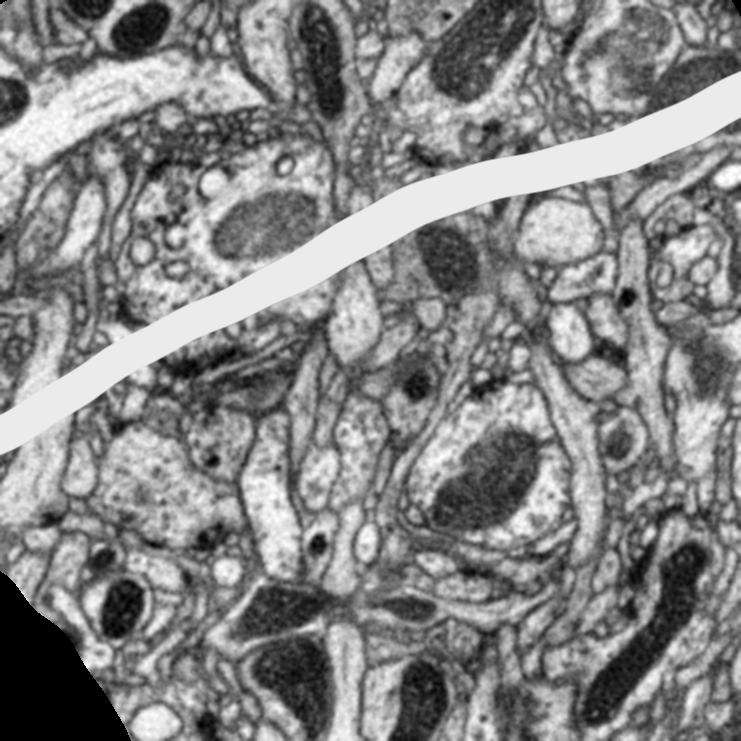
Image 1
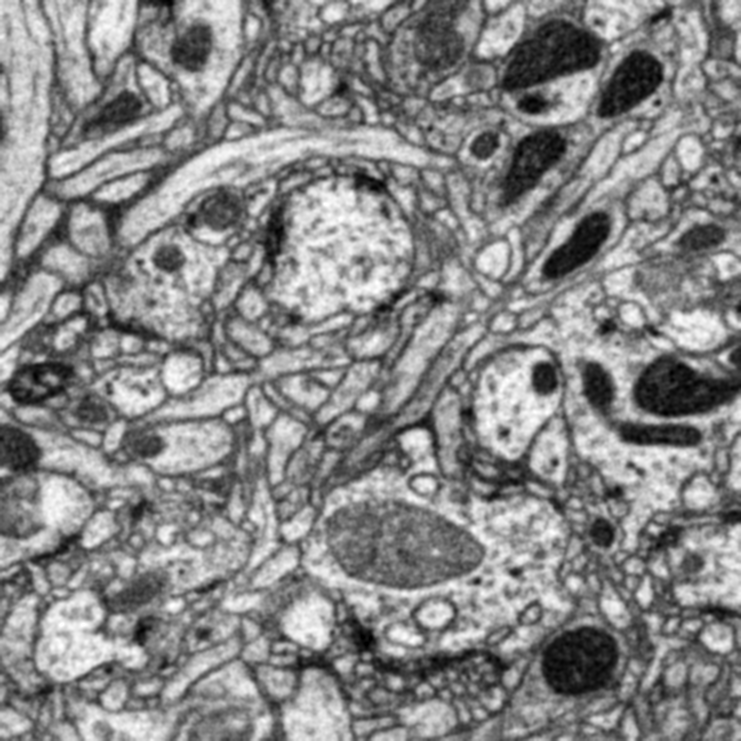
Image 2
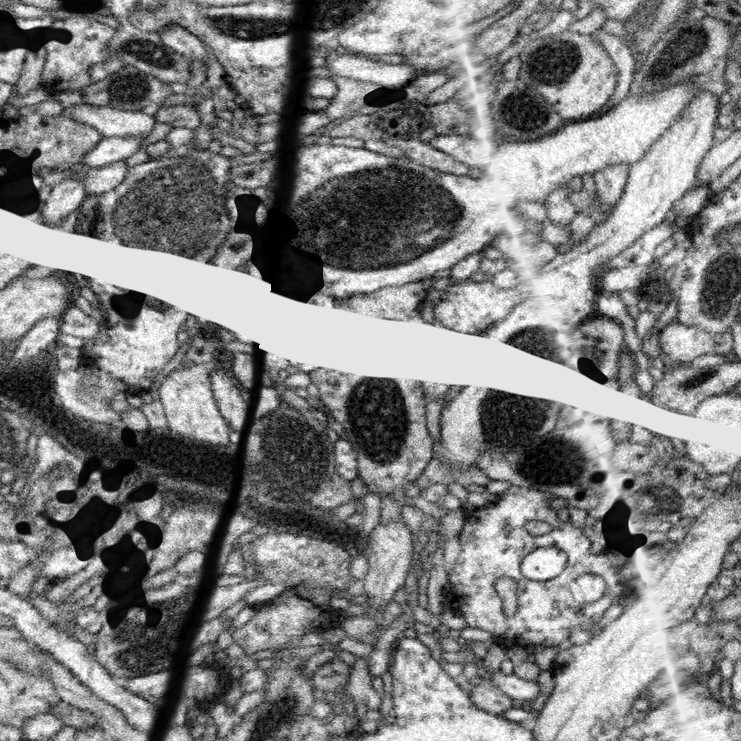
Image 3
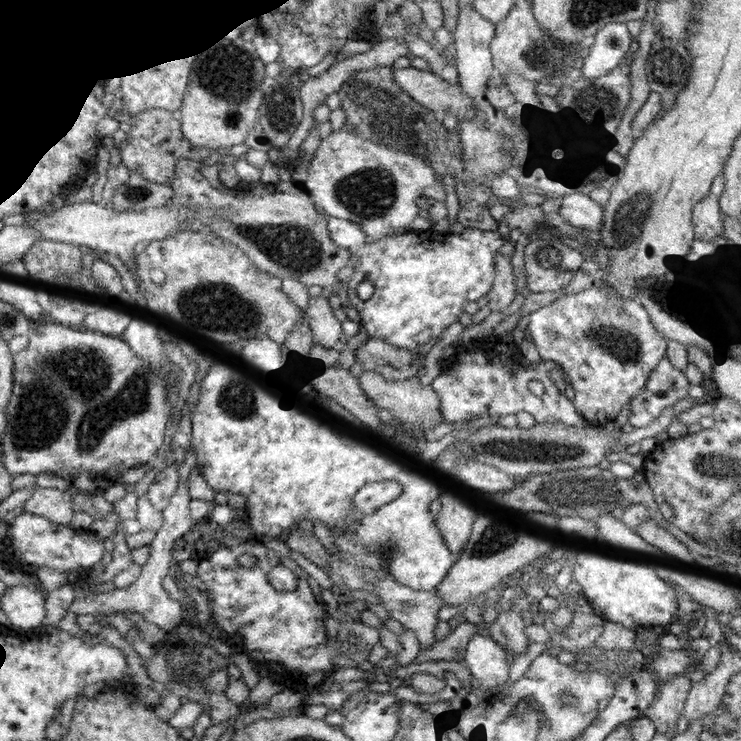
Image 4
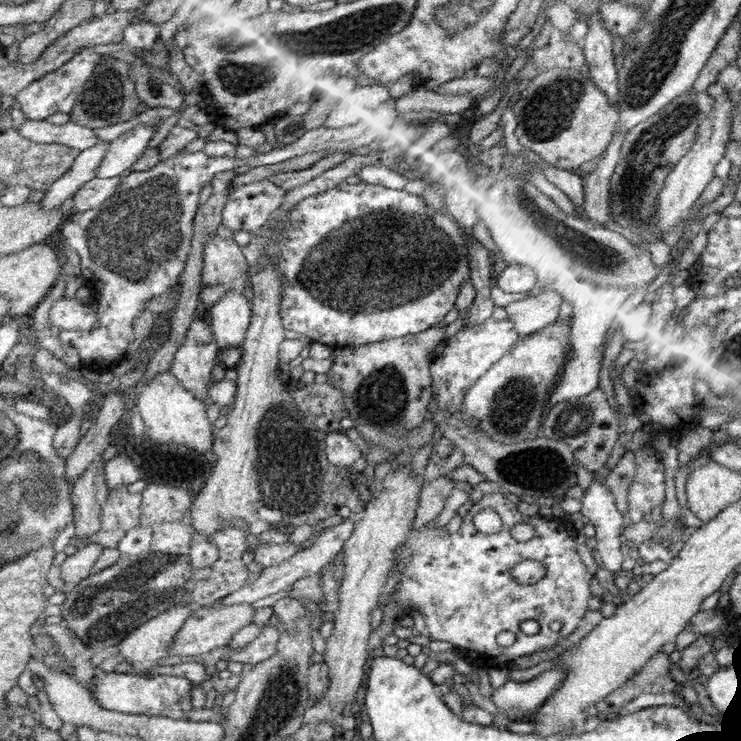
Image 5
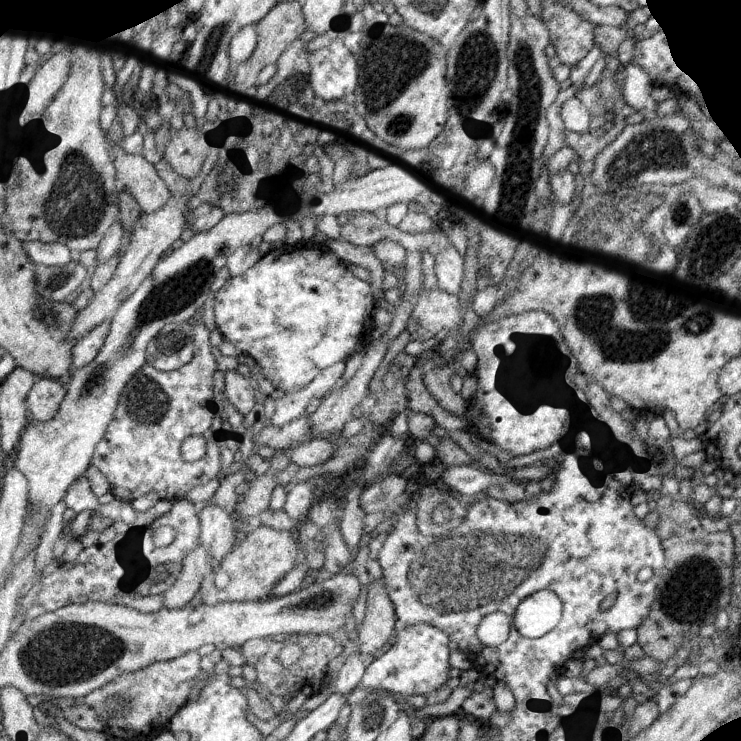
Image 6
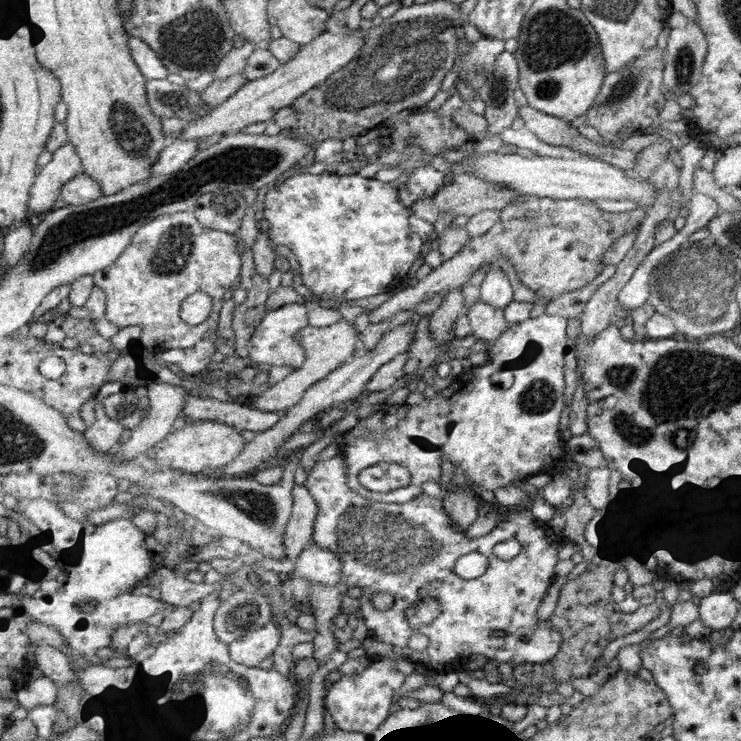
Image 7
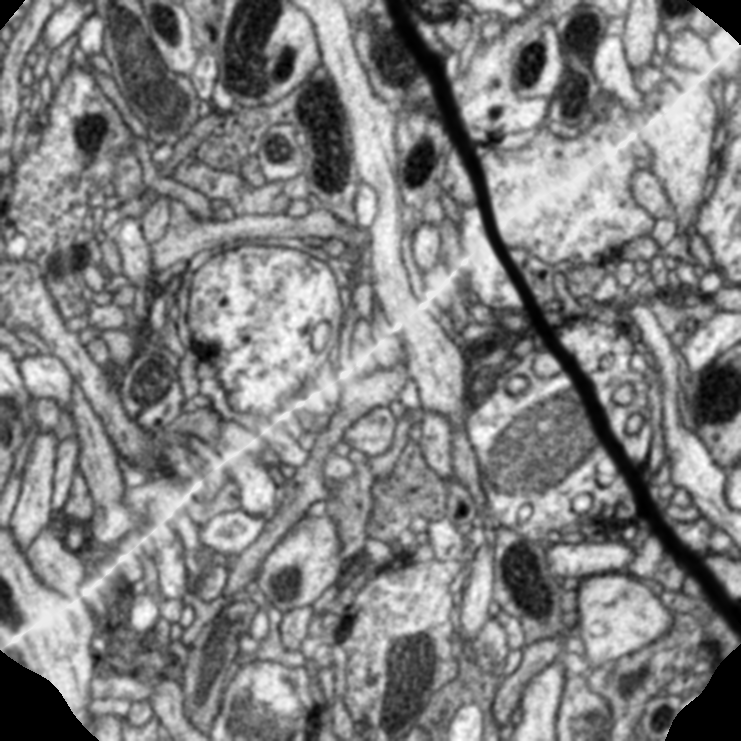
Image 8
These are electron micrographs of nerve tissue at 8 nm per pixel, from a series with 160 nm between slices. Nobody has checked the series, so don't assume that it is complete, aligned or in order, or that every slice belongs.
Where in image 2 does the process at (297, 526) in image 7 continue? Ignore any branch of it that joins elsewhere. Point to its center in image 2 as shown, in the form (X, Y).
(272, 573)

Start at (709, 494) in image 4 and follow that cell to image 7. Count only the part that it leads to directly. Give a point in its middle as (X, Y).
(3, 362)

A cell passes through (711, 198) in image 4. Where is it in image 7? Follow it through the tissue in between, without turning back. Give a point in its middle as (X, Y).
(67, 165)

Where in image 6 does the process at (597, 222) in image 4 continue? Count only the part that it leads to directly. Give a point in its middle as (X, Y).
(87, 348)

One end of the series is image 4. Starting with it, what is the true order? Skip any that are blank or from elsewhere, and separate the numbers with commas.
4, 7, 6, 2, 8, 1, 5, 3

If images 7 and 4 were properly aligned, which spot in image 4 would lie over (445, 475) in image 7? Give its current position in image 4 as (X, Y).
(318, 483)

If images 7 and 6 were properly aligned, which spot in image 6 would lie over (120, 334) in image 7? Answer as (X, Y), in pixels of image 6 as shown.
(139, 506)

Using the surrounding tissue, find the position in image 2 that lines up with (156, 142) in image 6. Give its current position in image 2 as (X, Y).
(287, 31)

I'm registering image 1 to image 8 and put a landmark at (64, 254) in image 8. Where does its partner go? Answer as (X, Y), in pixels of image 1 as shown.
(660, 601)

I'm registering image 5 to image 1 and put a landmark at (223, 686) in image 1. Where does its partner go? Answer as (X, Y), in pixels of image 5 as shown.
(706, 227)

